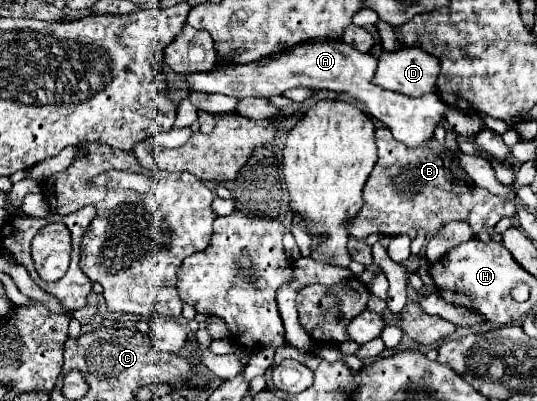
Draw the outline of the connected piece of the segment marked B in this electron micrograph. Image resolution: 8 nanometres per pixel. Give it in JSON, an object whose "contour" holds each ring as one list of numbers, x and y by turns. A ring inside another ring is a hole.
{"contour":[[385,127,377,129,375,143,379,149,379,161,375,169,371,171,365,189,363,189,363,207,357,213,355,219,347,223,349,233,357,239,365,239,371,233,377,235,401,235,407,233,409,229,423,229,429,235,435,235,441,227,445,227,449,221,467,221,473,229,473,233,493,233,493,227,499,223,501,217,513,217,515,215,515,203,511,201,501,201,499,197,491,195,487,189,477,187,465,171,459,167,459,147,455,141,455,135,447,135,447,145,441,147,437,143,431,143,429,147,417,147,409,149,397,139,393,139,393,133]]}

